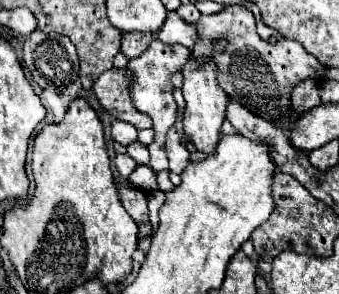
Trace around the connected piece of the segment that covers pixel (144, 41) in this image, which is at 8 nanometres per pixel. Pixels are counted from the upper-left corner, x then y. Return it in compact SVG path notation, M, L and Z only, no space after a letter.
M128 32L122 38L122 52L126 58L136 58L140 54L146 52L146 48L150 46L150 42L154 40L152 34L140 34L140 32Z

